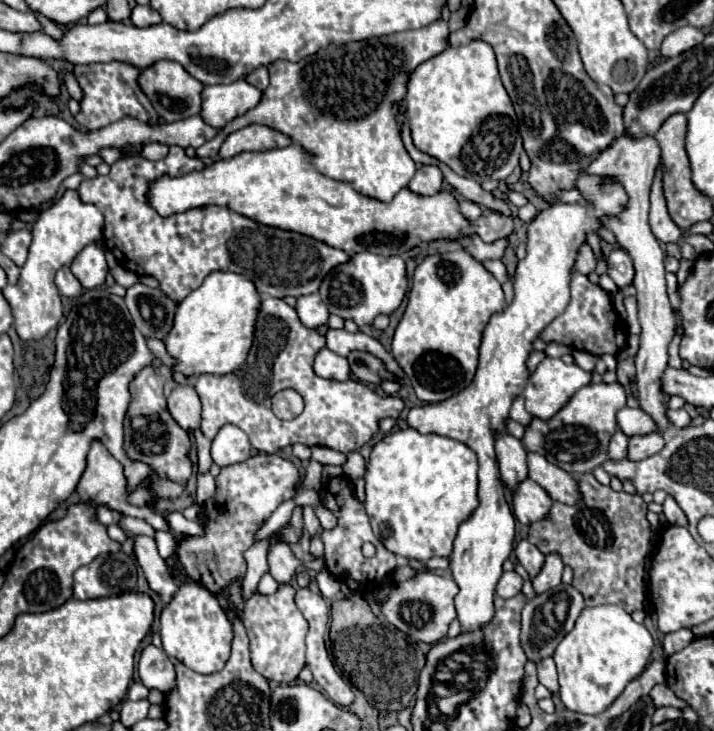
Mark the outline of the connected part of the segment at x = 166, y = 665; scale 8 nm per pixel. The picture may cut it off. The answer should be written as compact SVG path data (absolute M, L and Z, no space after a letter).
M153 644L143 648L137 672L141 682L149 690L159 690L163 696L169 696L175 690L175 684L177 684L175 666L169 662L167 654L155 648Z

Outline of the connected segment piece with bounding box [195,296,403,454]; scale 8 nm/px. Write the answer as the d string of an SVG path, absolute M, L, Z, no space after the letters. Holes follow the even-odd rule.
M265 296L261 300L255 340L249 358L241 370L225 376L203 374L197 378L195 390L203 404L201 432L213 440L221 426L235 424L247 436L255 450L263 454L275 454L297 442L305 446L327 446L337 452L359 450L379 432L379 420L399 418L403 400L397 396L379 396L367 384L350 378L344 382L325 380L315 374L313 362L321 348L325 348L325 336L317 330L305 328L285 300ZM293 388L305 400L305 412L285 422L271 412L271 398L279 390Z

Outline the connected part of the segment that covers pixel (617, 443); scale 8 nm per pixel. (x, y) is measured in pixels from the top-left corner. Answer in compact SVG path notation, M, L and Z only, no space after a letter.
M617 430L615 436L611 436L607 456L609 456L611 460L623 460L623 458L627 456L627 440L629 440L629 438L627 438L621 430Z

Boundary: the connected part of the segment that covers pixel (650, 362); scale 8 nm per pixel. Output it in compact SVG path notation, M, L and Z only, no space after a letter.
M621 136L611 144L611 148L603 150L585 170L585 174L601 176L601 178L613 178L619 182L627 192L627 204L625 208L615 216L603 216L601 224L609 228L617 244L627 250L635 264L635 280L633 286L637 288L637 302L639 302L639 322L641 322L641 344L639 352L635 356L637 366L637 400L639 408L647 412L659 434L665 434L669 420L667 420L667 404L665 404L665 392L663 384L663 368L667 368L669 360L669 342L675 334L675 314L669 304L667 286L665 286L665 268L663 268L663 250L659 242L655 240L651 228L649 228L649 194L651 194L651 180L655 178L655 168L659 166L661 150L653 136L645 136L641 140L631 140L629 136Z

